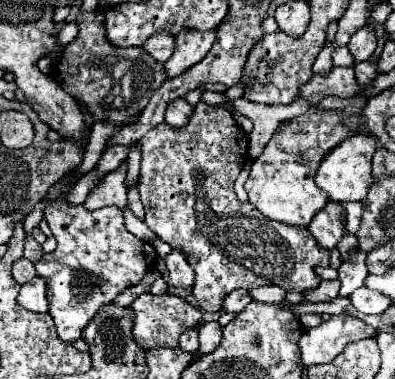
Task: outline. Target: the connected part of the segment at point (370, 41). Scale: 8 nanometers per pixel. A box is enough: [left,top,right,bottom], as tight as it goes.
[348,27,376,63]

